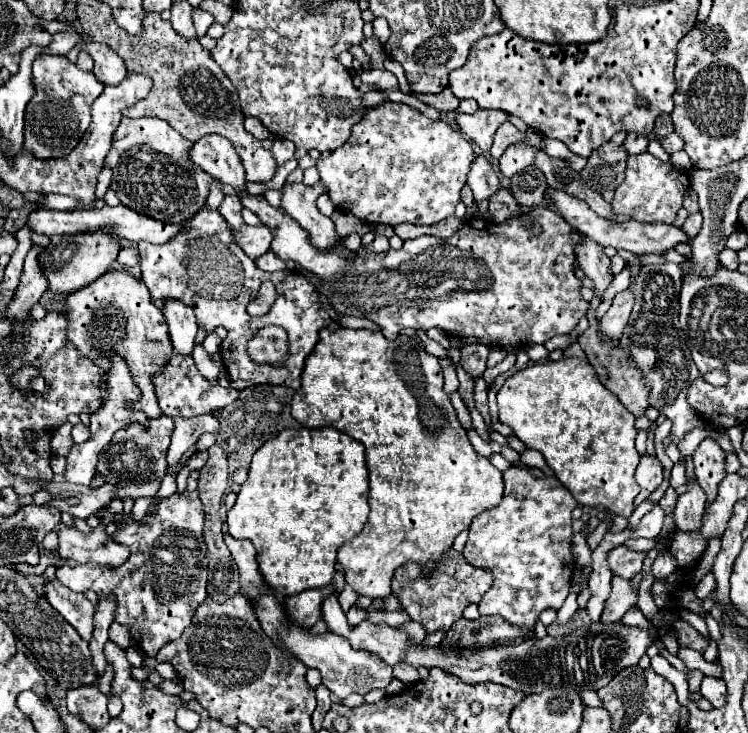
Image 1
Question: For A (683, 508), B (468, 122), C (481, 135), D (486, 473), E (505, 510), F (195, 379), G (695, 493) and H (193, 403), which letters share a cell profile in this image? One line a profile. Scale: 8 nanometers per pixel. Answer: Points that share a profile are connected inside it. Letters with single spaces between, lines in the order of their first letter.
A G
B C
D
E
F H

